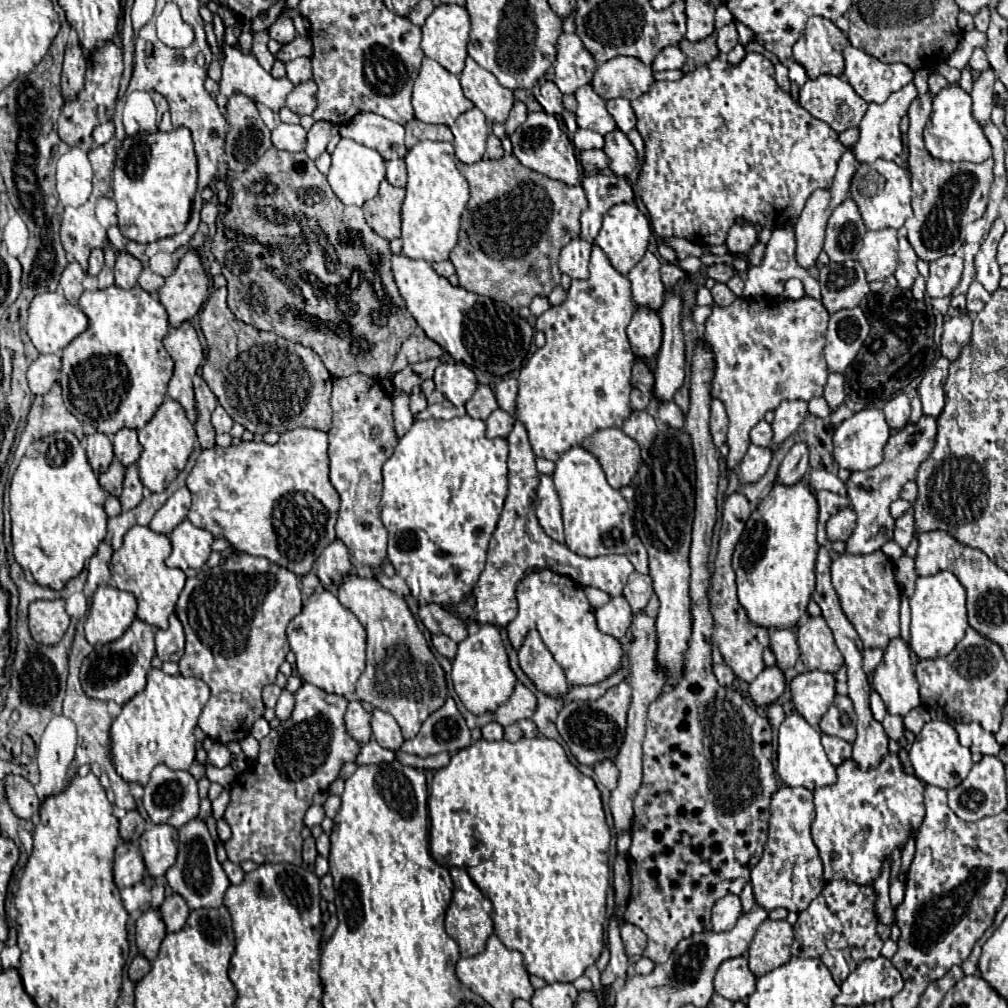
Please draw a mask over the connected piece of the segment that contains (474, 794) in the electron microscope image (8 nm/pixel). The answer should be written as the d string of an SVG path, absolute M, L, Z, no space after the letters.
M521 738L517 742L509 740L499 740L499 742L487 742L487 740L477 740L471 746L455 752L451 756L451 762L445 768L439 768L433 776L431 782L431 794L429 794L429 818L431 818L431 832L429 832L429 846L431 846L431 856L437 860L437 864L445 868L465 868L471 880L479 886L483 896L493 904L491 918L495 924L495 934L499 940L509 948L509 950L519 950L523 954L523 964L525 970L533 976L539 976L547 980L549 984L553 982L573 982L579 976L585 974L589 966L593 966L605 946L603 932L605 932L605 922L607 922L606 898L607 888L611 884L611 871L607 866L607 850L609 850L609 840L611 834L607 822L605 822L605 812L601 804L601 794L595 786L595 782L581 774L567 758L565 750L561 748L559 742L551 738Z

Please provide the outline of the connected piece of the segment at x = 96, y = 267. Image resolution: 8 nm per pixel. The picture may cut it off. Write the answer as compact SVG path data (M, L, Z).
M101 248L93 250L93 252L91 252L91 258L89 258L89 270L87 270L87 274L89 274L89 276L97 276L97 274L101 272L103 264L105 264L105 254L103 254L103 250L101 250Z

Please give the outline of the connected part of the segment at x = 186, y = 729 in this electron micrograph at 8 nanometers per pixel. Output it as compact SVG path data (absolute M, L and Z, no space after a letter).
M157 668L147 674L147 686L143 692L135 694L121 710L121 714L111 724L111 760L115 764L117 774L125 782L135 782L145 786L149 776L157 764L165 764L171 770L187 770L195 762L195 736L193 730L197 726L199 714L209 700L209 686L199 678L185 676L169 676Z

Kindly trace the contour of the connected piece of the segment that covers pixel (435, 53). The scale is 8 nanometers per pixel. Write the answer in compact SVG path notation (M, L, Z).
M441 4L423 24L421 50L451 74L461 74L467 58L469 30L469 14L463 6Z

